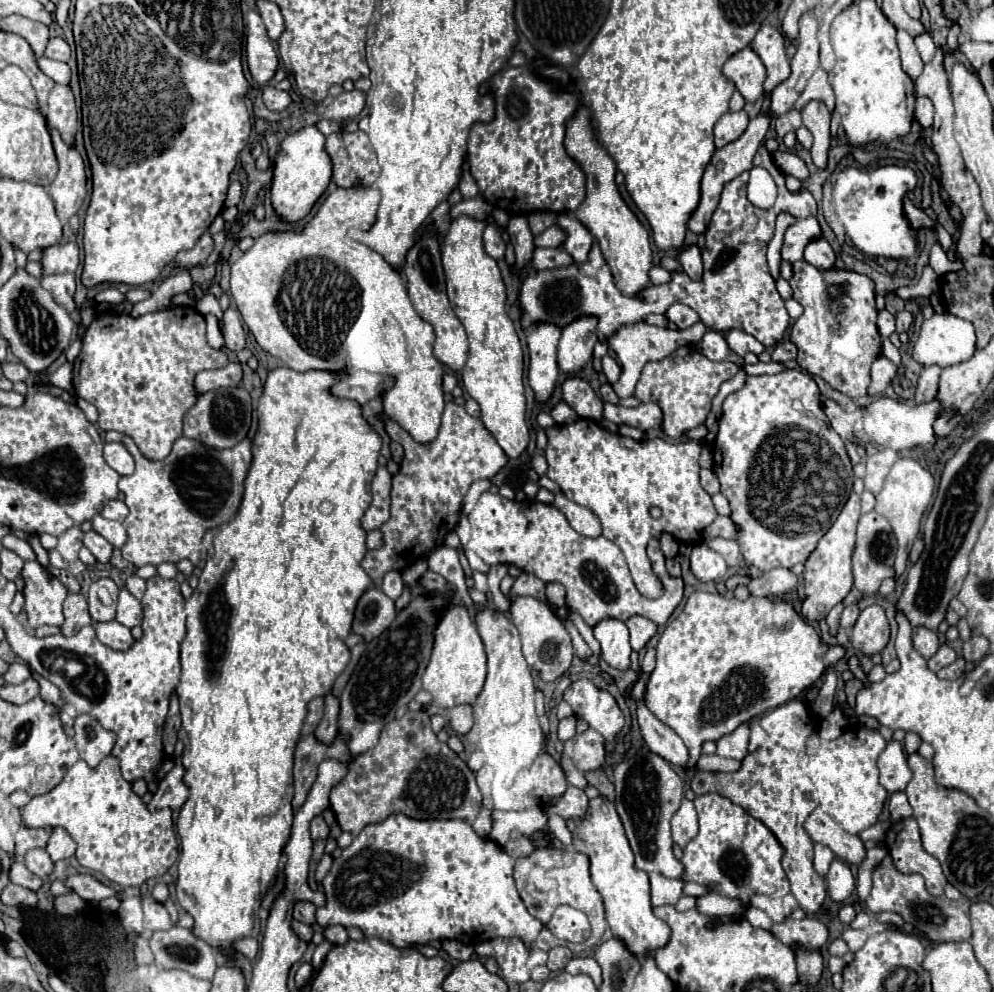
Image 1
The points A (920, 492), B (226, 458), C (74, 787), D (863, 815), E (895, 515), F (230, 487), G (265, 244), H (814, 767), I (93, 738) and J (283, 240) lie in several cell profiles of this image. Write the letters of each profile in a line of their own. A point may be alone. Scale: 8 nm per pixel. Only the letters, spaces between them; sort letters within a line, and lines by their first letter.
A E
B F
C
D H
G J
I

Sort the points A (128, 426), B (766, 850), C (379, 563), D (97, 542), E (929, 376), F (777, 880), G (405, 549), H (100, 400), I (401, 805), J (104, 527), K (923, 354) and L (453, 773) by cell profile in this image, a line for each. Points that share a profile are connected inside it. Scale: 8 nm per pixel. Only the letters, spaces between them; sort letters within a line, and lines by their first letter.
A H
B F
C G
D
E
I L
J
K

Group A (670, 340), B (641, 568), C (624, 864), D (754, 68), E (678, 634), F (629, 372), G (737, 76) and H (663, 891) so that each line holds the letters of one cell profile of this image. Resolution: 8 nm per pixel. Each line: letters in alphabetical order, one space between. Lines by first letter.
A F
B
C
D G
E
H

